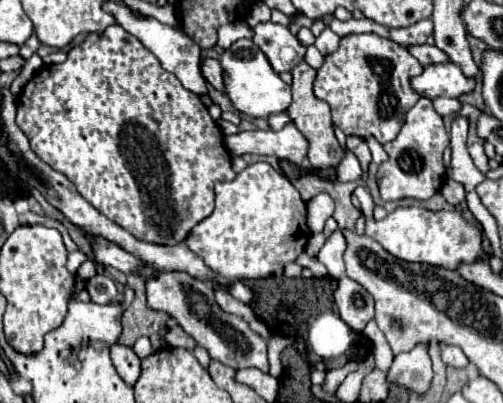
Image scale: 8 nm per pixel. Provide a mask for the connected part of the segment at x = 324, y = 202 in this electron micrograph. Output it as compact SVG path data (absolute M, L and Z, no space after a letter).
M320 193L315 195L307 207L307 223L309 223L309 229L313 233L319 233L323 231L323 225L325 221L333 215L335 204L333 199L325 194Z

